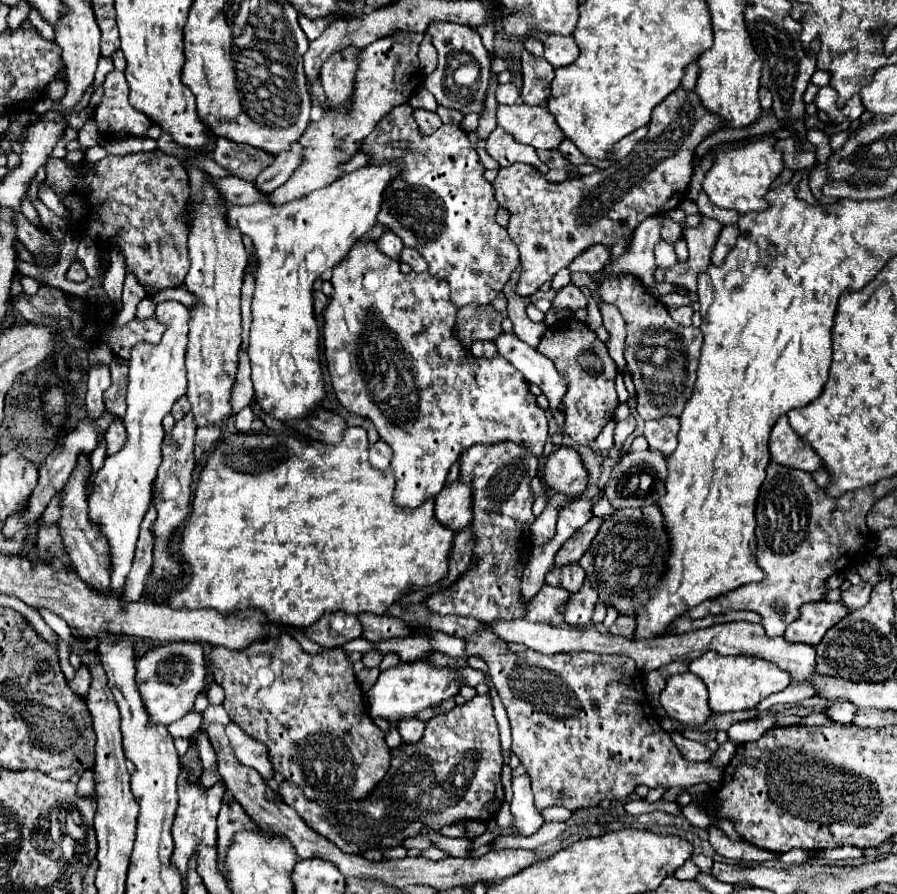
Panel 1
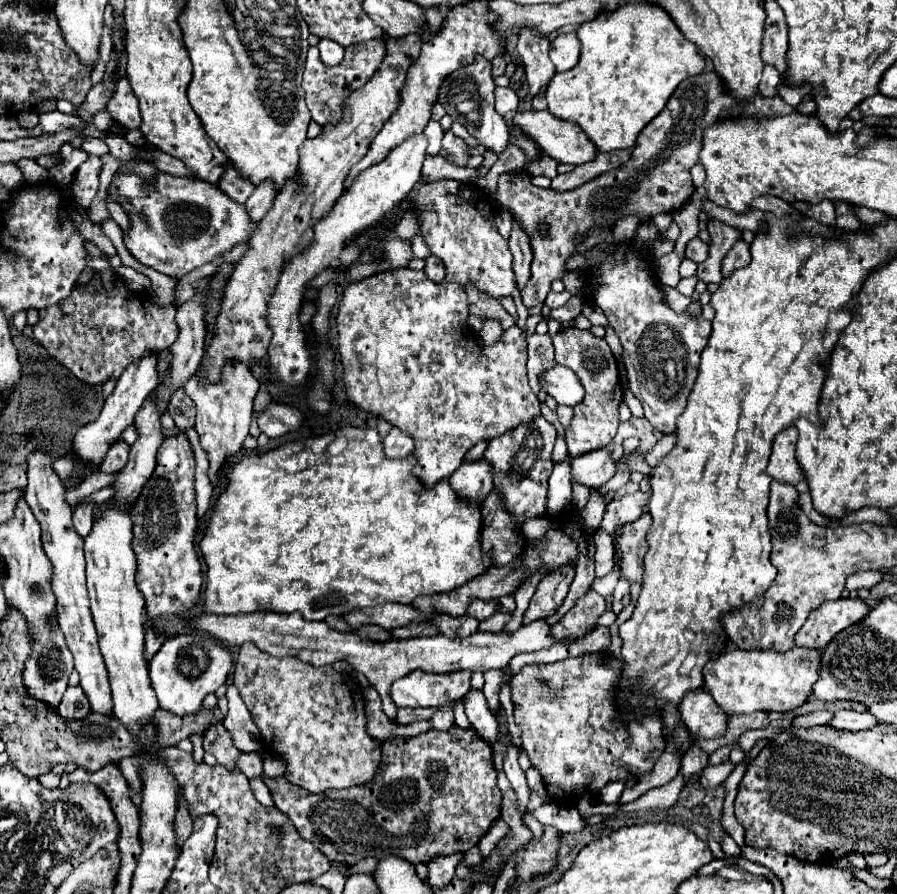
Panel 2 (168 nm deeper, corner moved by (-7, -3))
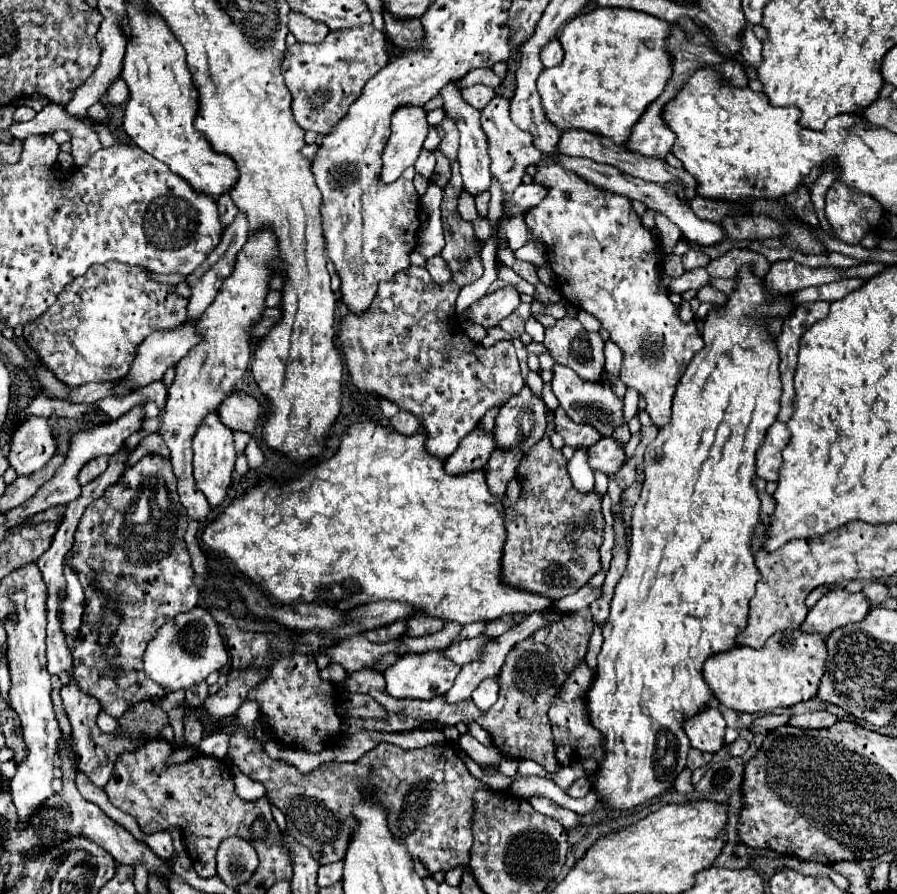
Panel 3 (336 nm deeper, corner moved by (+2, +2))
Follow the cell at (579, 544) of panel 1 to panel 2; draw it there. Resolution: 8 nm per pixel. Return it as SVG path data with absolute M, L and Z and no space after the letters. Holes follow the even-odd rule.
M569 562L553 572L549 572L537 586L535 596L525 612L525 622L533 622L539 618L549 618L565 600L569 586L575 578L575 566Z

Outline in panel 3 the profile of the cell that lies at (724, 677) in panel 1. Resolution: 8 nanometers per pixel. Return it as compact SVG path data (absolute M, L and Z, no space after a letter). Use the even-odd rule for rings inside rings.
M802 629L776 631L760 649L752 647L736 647L734 651L726 651L724 655L714 655L704 663L704 679L710 685L714 697L720 705L740 711L740 713L768 713L778 707L792 707L800 701L808 701L816 697L820 679L826 669L826 639L818 633L804 633Z

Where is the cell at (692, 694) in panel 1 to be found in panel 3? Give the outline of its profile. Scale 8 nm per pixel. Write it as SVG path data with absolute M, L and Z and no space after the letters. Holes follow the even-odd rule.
M708 707L708 711L702 711L684 723L692 747L702 753L718 753L724 747L724 729L724 717L716 707Z

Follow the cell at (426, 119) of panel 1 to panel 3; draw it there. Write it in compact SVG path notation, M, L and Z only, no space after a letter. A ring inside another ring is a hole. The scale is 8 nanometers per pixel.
M422 151L420 153L420 157L418 157L418 161L416 161L416 171L430 183L430 179L432 179L432 171L434 171L434 153L432 151Z

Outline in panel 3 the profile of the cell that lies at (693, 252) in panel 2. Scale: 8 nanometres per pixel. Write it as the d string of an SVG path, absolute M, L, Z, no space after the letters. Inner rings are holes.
M690 249L684 257L682 257L682 263L684 263L684 269L686 271L692 271L696 267L706 267L710 263L710 257L706 257L700 249Z

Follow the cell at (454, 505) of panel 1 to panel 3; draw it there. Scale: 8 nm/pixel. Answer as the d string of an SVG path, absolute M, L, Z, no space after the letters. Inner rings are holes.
M478 427L476 431L472 431L472 435L464 437L464 443L460 443L460 447L446 459L444 467L450 475L462 475L482 469L494 449L494 433L486 433Z

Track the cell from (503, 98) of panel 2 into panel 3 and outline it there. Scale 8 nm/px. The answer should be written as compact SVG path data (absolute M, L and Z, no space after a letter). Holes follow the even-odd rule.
M472 85L472 87L466 87L466 89L462 91L462 99L464 99L468 105L480 109L480 107L484 107L484 103L488 103L488 99L492 99L494 93L496 93L496 91L490 89L490 87L486 87L486 85Z

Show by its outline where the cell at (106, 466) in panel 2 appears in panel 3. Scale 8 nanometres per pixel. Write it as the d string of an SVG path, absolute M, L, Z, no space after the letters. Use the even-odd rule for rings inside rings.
M104 455L104 457L96 457L96 459L88 461L88 463L80 469L80 473L78 473L78 483L80 483L80 485L90 483L92 479L96 479L96 477L104 471L106 465L108 465L108 455Z

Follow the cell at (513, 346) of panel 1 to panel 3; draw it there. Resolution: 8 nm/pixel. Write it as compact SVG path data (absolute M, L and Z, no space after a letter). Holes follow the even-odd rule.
M554 365L554 379L552 379L552 389L554 395L560 401L560 407L566 411L566 415L574 421L574 423L586 423L590 427L594 427L602 437L610 437L614 433L616 427L624 425L624 403L620 397L614 395L612 387L608 381L602 383L592 383L592 381L582 381L572 369L564 367L564 365ZM606 413L608 415L608 423L600 421L600 415Z

